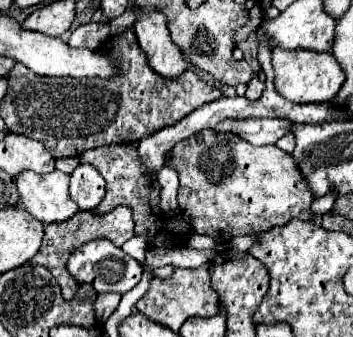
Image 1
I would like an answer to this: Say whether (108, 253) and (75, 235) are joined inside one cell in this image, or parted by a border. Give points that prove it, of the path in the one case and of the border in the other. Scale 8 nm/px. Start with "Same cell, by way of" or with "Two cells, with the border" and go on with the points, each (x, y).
Two cells, with the border (67, 262), (68, 258), (76, 250), (80, 249), (80, 246), (95, 241), (95, 239), (108, 239), (117, 247), (122, 247)

